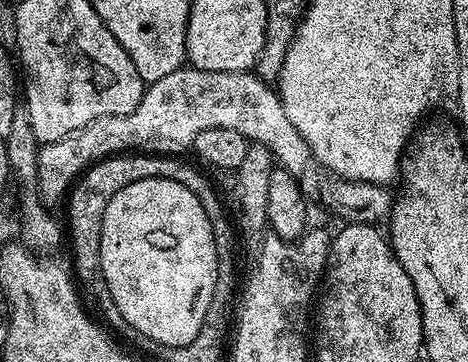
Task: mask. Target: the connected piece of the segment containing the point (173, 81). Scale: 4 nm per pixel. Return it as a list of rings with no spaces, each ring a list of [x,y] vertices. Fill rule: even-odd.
[[[182,67],[171,71],[171,75],[163,75],[163,79],[152,82],[146,88],[143,99],[135,111],[127,115],[105,115],[99,119],[69,133],[61,140],[42,146],[37,157],[37,187],[49,199],[64,196],[72,183],[86,169],[97,161],[115,154],[137,152],[144,154],[159,154],[164,156],[181,155],[184,150],[190,150],[195,135],[199,135],[208,128],[231,127],[231,131],[239,131],[250,143],[265,145],[273,155],[274,162],[280,168],[286,169],[301,185],[306,198],[310,202],[318,201],[325,209],[330,209],[337,217],[345,217],[349,223],[381,223],[389,216],[389,210],[395,204],[394,194],[383,185],[367,183],[366,181],[346,181],[344,177],[336,177],[325,169],[316,159],[313,152],[307,147],[303,135],[295,131],[295,123],[287,119],[287,111],[283,110],[280,94],[257,74],[251,71],[223,72],[203,71],[192,67]]]

